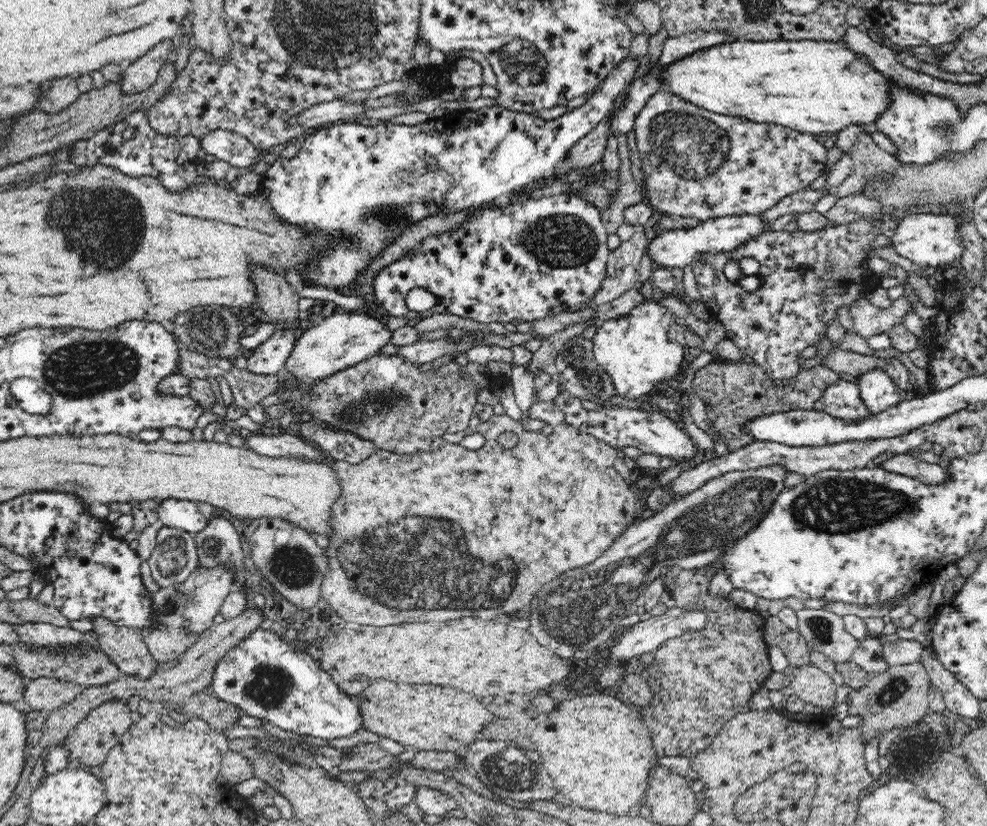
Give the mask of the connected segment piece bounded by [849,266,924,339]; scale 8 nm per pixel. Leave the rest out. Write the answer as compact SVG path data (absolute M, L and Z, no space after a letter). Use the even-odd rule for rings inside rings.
M894 266L893 269L897 273L898 284L902 285L904 290L887 309L875 307L866 298L857 300L849 308L849 314L853 318L853 330L862 338L867 339L880 333L887 334L892 327L902 323L907 314L915 312L916 304L924 305L909 283L905 270L899 266Z

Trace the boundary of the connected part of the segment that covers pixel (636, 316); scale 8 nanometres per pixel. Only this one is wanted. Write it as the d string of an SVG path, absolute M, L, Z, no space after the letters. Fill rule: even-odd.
M659 301L640 303L623 317L598 325L593 342L596 362L610 375L616 394L627 399L650 396L658 382L672 380L684 362L685 326Z

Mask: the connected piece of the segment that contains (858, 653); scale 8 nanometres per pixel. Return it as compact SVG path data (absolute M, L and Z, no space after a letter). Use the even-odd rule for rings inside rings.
M869 635L866 639L860 640L850 660L862 667L866 673L875 676L884 674L890 667L883 659L883 653L883 641L879 637Z

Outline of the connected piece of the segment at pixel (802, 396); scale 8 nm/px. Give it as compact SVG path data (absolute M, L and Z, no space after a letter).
M716 358L694 372L691 389L698 398L709 402L708 418L712 426L724 436L729 452L734 452L754 442L750 435L744 433L742 424L760 416L797 409L814 409L816 400L821 400L824 391L840 380L842 375L828 368L825 363L821 363L812 368L802 368L796 376L796 382L792 378L788 386L777 386L776 381L771 379L757 363L748 364L740 360L728 361Z

